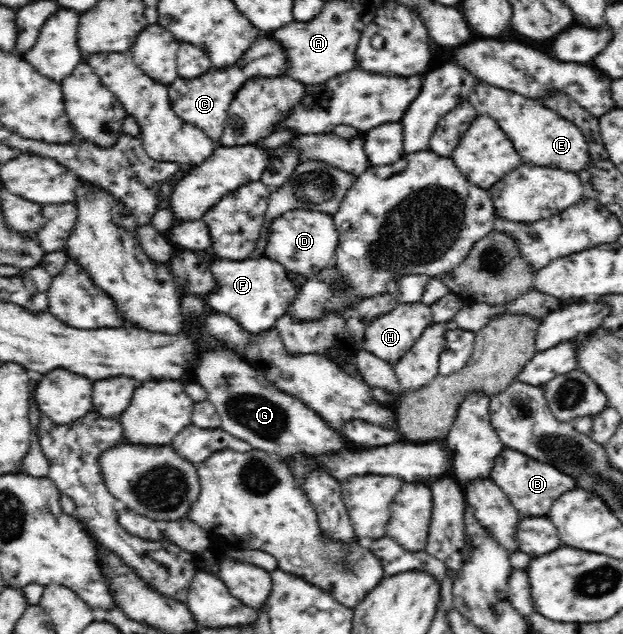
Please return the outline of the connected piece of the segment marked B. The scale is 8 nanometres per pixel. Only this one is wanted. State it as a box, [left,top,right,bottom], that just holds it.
[490,448,576,516]

